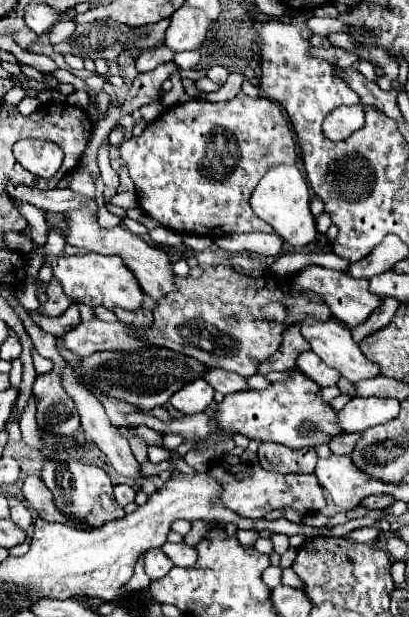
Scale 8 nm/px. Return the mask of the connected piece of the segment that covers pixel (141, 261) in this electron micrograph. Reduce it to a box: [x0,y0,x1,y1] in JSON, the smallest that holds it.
[45,206,175,300]

